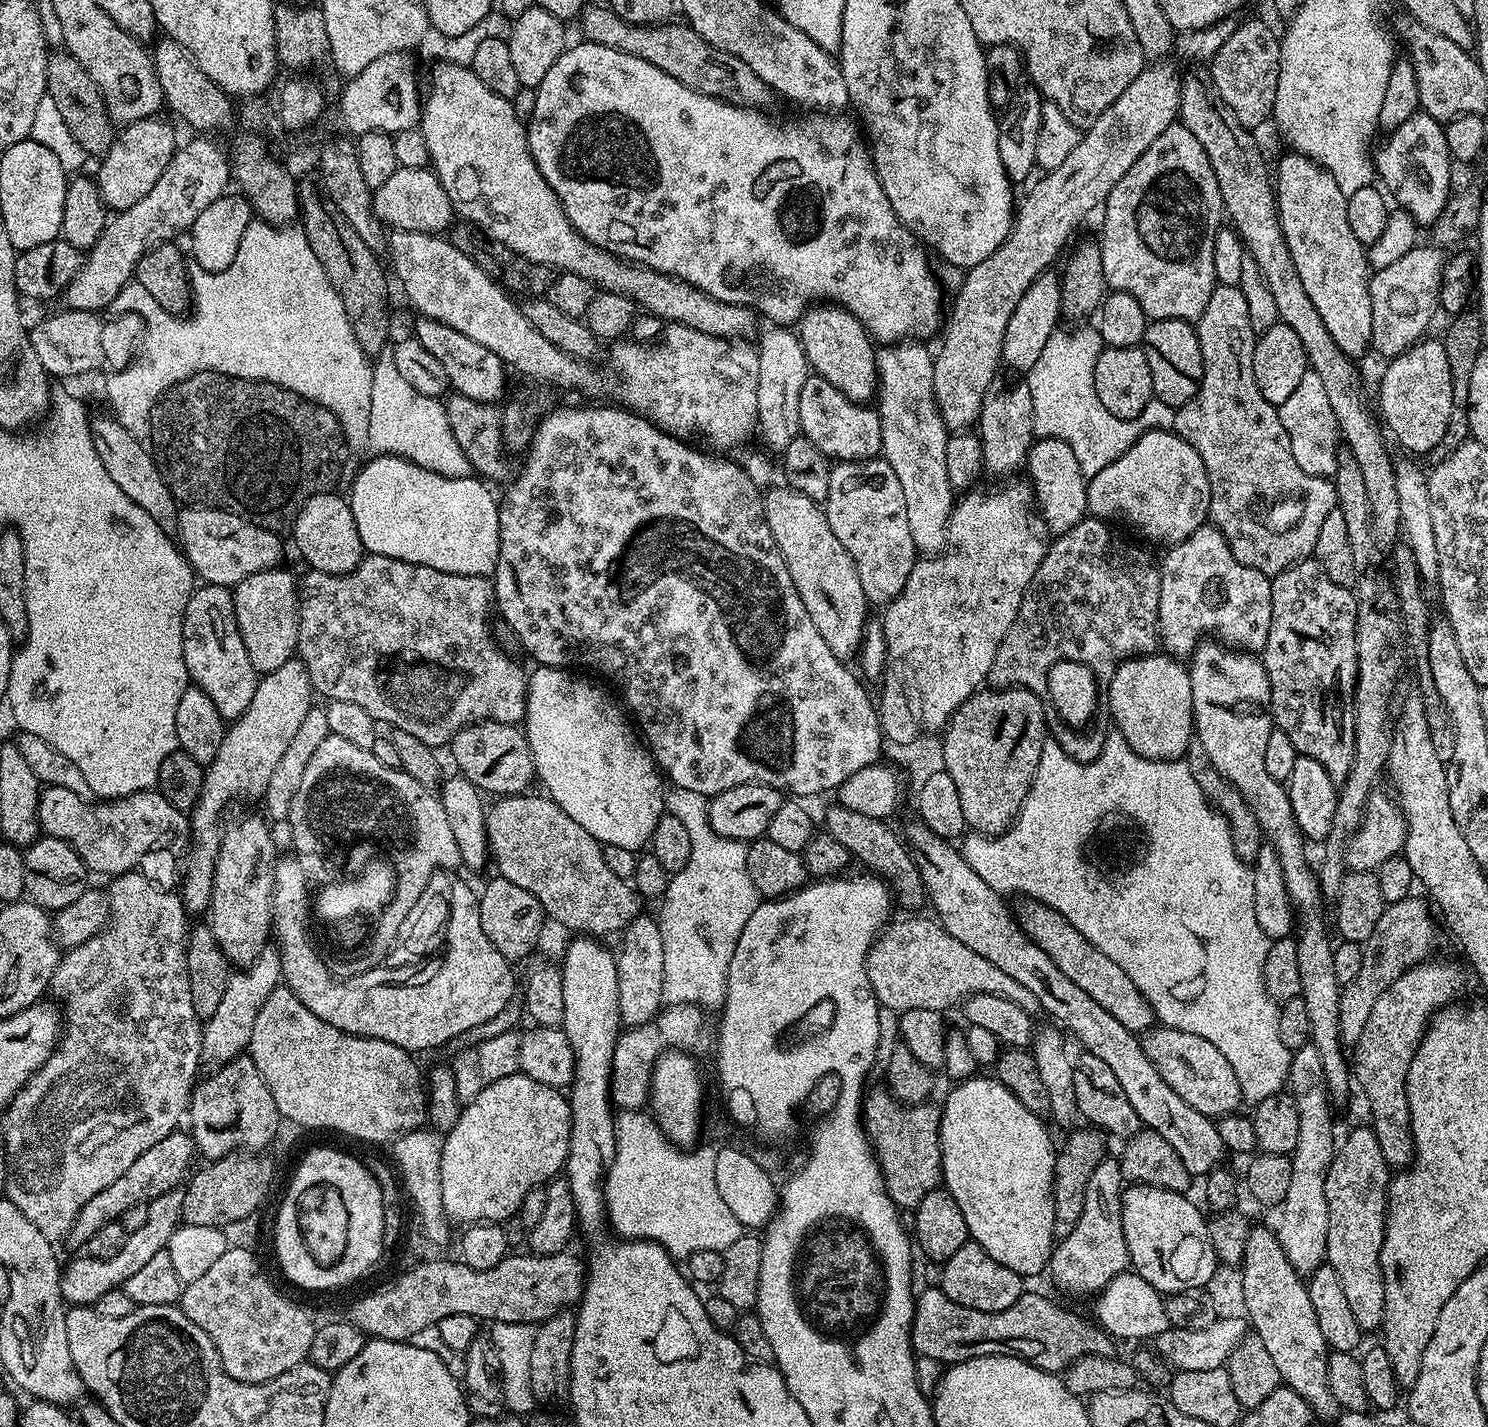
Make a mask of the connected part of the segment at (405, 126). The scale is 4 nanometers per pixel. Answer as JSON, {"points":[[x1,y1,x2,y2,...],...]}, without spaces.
{"points":[[391,52,382,54,382,58,374,58,362,74,351,77,344,88,344,93,340,96,340,120,344,123,344,128,353,137,365,136,368,132,387,132,397,134,402,131,415,129,420,122,420,109,422,107,422,84,416,81,416,64,412,61,413,53]]}

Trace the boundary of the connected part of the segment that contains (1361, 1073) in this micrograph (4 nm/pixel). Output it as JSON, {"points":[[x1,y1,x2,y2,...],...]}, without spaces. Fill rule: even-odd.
{"points":[[1429,958,1422,964,1415,964,1402,974,1402,978,1390,982,1390,986,1378,994,1378,1002,1374,1002,1374,1010,1370,1010,1370,1018,1350,1052,1355,1083,1364,1091,1368,1108,1372,1111,1370,1127,1378,1138,1378,1146,1382,1146,1386,1162,1396,1170,1403,1169,1414,1159,1406,1098,1406,1074,1410,1062,1416,1057,1416,1047,1428,1029,1428,1021,1439,1009,1453,1003,1464,988,1465,969,1448,960,1436,959]]}

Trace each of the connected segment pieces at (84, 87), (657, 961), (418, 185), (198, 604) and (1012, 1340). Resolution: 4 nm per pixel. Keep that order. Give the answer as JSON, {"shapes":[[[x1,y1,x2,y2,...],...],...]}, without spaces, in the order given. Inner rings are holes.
{"shapes":[[[67,54,49,55,47,99,54,106,58,106,62,122,66,122,66,130,70,130,70,138,75,138,78,146,82,146,82,150,86,150,89,157,103,157,112,145,114,125,108,117,108,107,104,105,104,99,94,78,90,78,82,62]],[[641,914,631,921,621,933,622,946,618,948,616,969,618,970,618,1010,621,1025,640,1028,657,1015,663,1007,665,950,659,923,652,917]],[[397,167,394,174,372,194,374,214,389,229,398,232,444,234,453,227,454,209,446,190,431,167]],[[205,583,193,587,190,602,186,602,186,614,182,626,182,658,186,662,189,681,210,697,210,702,214,702,218,714,222,714,226,722,237,720,239,716,246,714,246,706,250,706,250,701,254,699,258,673,250,662,246,642,242,642,242,634,236,625,232,588]],[[940,1287,926,1288,916,1296,916,1313,912,1319,912,1351,917,1357,936,1359,943,1366,961,1364,970,1358,983,1356,1013,1356,1047,1372,1060,1374,1083,1356,1117,1355,1117,1341,1091,1319,1088,1320,1082,1320,1074,1312,1068,1313,1062,1305,1055,1304,1050,1297,1039,1296,1032,1290,1025,1291,1024,1295,1018,1298,1018,1302,1014,1302,1014,1306,1006,1306,1006,1310,983,1312,958,1306,958,1302,946,1298]]]}

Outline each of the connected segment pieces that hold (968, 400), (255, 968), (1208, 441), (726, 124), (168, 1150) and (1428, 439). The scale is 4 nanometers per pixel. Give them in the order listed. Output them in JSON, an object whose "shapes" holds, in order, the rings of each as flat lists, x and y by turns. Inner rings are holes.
{"shapes":[[[1152,62,1145,66,1114,98,1111,106,1105,110,1101,116,1095,117,1092,124,1087,129,1083,129,1078,146,1074,146,1074,151,1062,161,1062,166,1058,166,1052,172,1044,172,1041,181,1033,188,1024,192,1024,201,1019,201,1014,212,1012,228,1008,231,1008,236,986,258,986,262,978,262,978,266,967,269,963,273,958,291,955,293,956,301,952,304,952,313,947,313,946,323,942,328,944,341,940,344,940,349,935,349,932,365,934,366,934,398,940,411,940,417,944,420,944,425,950,430,968,430,979,421,982,402,986,390,991,386,993,380,997,379,999,368,1002,368,1000,355,1002,354,1002,338,1006,338,1006,322,1010,322,1010,314,1014,314,1014,306,1022,302,1022,294,1030,290,1030,286,1044,272,1049,271,1052,262,1060,251,1065,251,1064,243,1072,236,1072,231,1091,214,1099,209,1104,201,1108,199,1110,190,1122,182,1126,170,1138,162,1146,150,1150,150,1154,138,1162,134,1174,123,1177,123,1180,115,1180,82,1181,73,1176,73,1176,68,1169,62]],[[268,945,259,952,258,958,245,969,233,971,227,980,226,991,218,1002,214,1014,203,1025,203,1044,200,1051,201,1059,214,1062,219,1066,234,1057,241,1055,249,1044,254,1030,254,1021,262,1008,262,1003,282,980,281,956,279,949]],[[1217,283,1216,289,1210,294,1210,302,1206,302,1206,310,1202,310,1202,314,1199,320,1195,321,1194,327,1198,334,1200,349,1202,350,1204,369,1202,370,1202,378,1194,398,1190,398,1182,407,1176,409,1176,427,1174,431,1176,435,1181,436,1186,442,1190,442,1190,446,1194,446,1194,450,1198,450,1198,458,1202,458,1202,462,1206,466,1206,474,1210,482,1210,494,1212,495,1210,506,1208,507,1208,520,1213,526,1219,528,1220,533,1226,538,1234,558,1238,558,1238,562,1242,562,1242,566,1250,566,1254,570,1262,570,1262,574,1266,574,1271,578,1277,576,1277,574,1282,570,1286,570,1292,564,1297,564,1299,560,1309,559,1315,553,1318,530,1322,526,1322,521,1326,519,1326,514,1330,514,1330,510,1334,510,1337,507,1336,487,1329,477,1306,474,1306,470,1302,470,1302,466,1298,466,1298,462,1294,462,1294,450,1290,450,1290,434,1286,434,1286,426,1282,426,1280,409,1277,405,1266,402,1266,398,1262,398,1262,390,1258,390,1258,382,1254,382,1254,346,1256,345,1258,333,1250,326,1250,313,1248,306,1246,306,1246,294,1242,294,1240,287,1235,283]],[[579,43,574,45,573,48,572,45,565,47,564,52,558,58,558,62,554,62,554,66,550,66,546,78,542,78,540,85,535,88,536,101,534,102,534,114,526,121,526,127,528,129,530,154,542,174,542,178,546,178,550,190,554,190,554,194,560,200,560,205,564,207,566,218,574,226,574,230,578,230,578,234,582,234,582,238,586,238,594,246,598,246,602,250,612,252,622,260,627,260,634,264,643,264,645,268,653,268,659,272,664,272,667,276,677,276,678,279,685,280,694,285,698,290,710,294,722,302,726,302,727,304,743,304,745,308,755,310,763,319,765,316,766,319,772,320,768,322,776,326,795,325,803,318,804,313,808,311,810,306,815,305,817,302,831,302,833,304,839,304,847,312,854,314,858,318,858,322,862,322,862,326,868,331,868,335,872,337,873,341,879,342,884,346,897,342,924,342,927,341,927,336,932,336,935,332,937,335,941,331,942,312,940,316,940,292,942,293,942,284,938,279,937,273,935,276,932,273,931,266,928,265,929,253,926,251,924,245,916,239,916,235,901,222,898,214,894,214,894,208,890,206,890,200,886,198,886,192,882,190,882,186,878,182,878,174,872,165,872,153,869,145,862,139,861,129,855,123,852,125,844,117,844,114,825,114,823,111,816,110,811,114,804,114,808,116,798,117,797,120,788,120,785,124,775,124,770,117,764,116,768,114,765,114,763,111,754,108,740,108,737,104,727,104,725,100,720,100,716,96,707,96,701,92,690,90,690,86,682,86,682,82,678,82,678,78,670,78,670,74,658,70,658,66,654,66,634,54,626,54,622,50,614,50,610,46,602,46,601,44]],[[184,1130,172,1132,166,1138,162,1138,162,1142,154,1142,154,1146,146,1150,146,1154,141,1154,130,1165,130,1170,126,1170,122,1178,115,1180,111,1186,106,1186,106,1190,98,1190,98,1194,94,1194,94,1198,90,1198,90,1202,86,1202,82,1210,78,1210,72,1229,66,1237,67,1243,87,1245,94,1230,102,1230,102,1226,106,1226,111,1220,119,1220,121,1214,130,1210,130,1206,158,1198,171,1188,180,1188,189,1179,194,1168,192,1159,197,1159,197,1156,194,1141]],[[1421,339,1400,356,1387,361,1388,369,1380,380,1379,417,1392,431,1392,436,1405,448,1405,453,1430,454,1442,442,1452,413,1452,371,1446,350,1439,339]]]}

